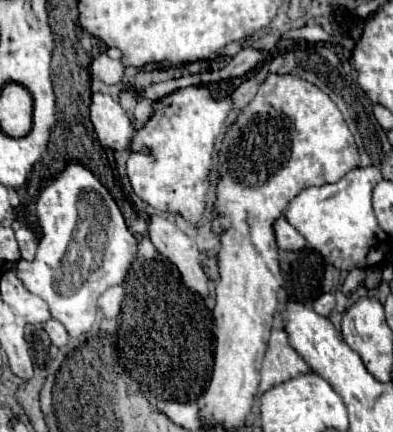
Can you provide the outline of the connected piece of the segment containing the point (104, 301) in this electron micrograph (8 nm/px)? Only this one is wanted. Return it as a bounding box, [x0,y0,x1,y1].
[99,285,123,319]

